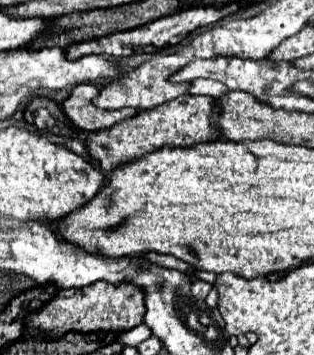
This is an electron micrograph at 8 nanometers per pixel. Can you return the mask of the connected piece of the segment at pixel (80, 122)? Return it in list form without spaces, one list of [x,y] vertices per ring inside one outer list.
[[[82,83],[72,89],[72,95],[62,103],[64,113],[72,119],[72,125],[80,131],[98,131],[112,127],[128,117],[138,115],[138,109],[126,107],[118,111],[108,111],[108,109],[98,109],[92,99],[98,97],[100,89],[92,83]]]

